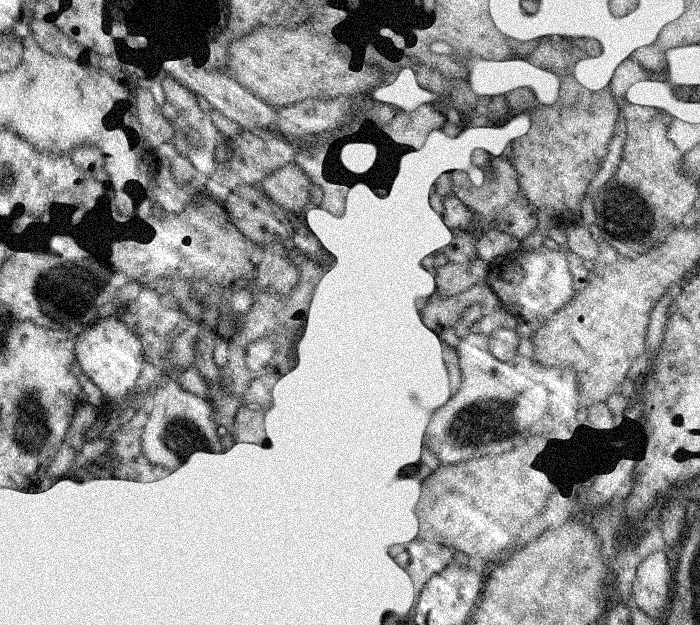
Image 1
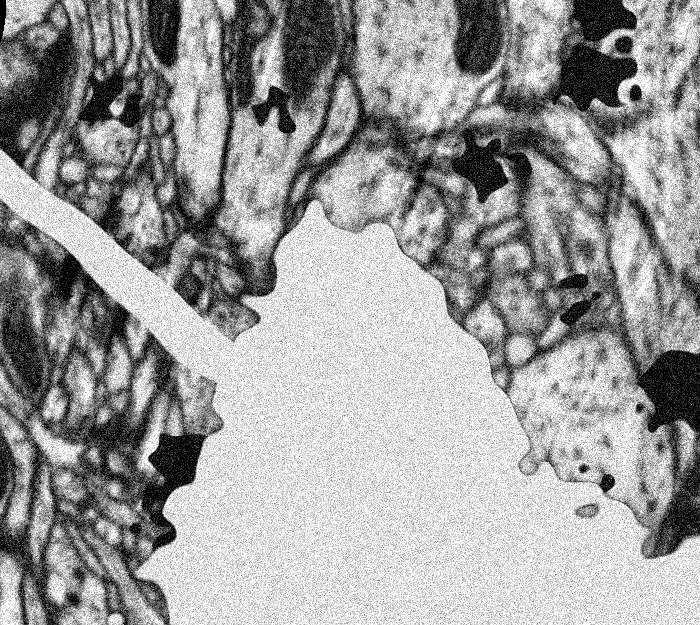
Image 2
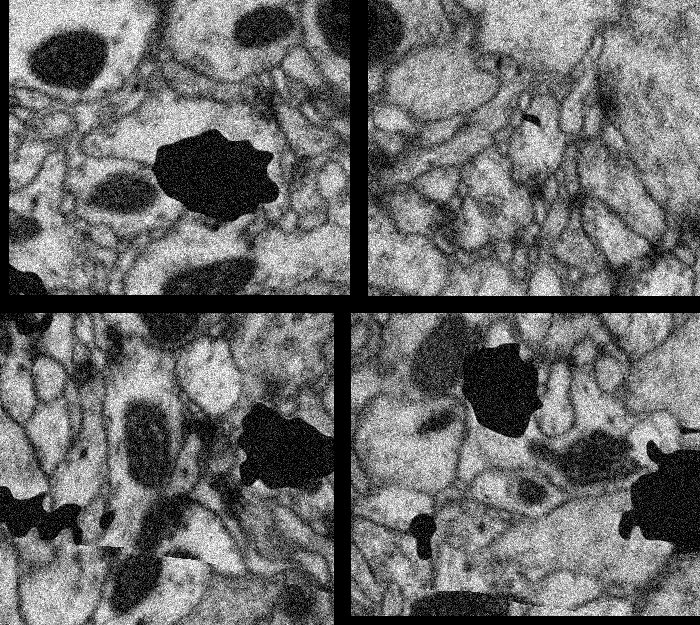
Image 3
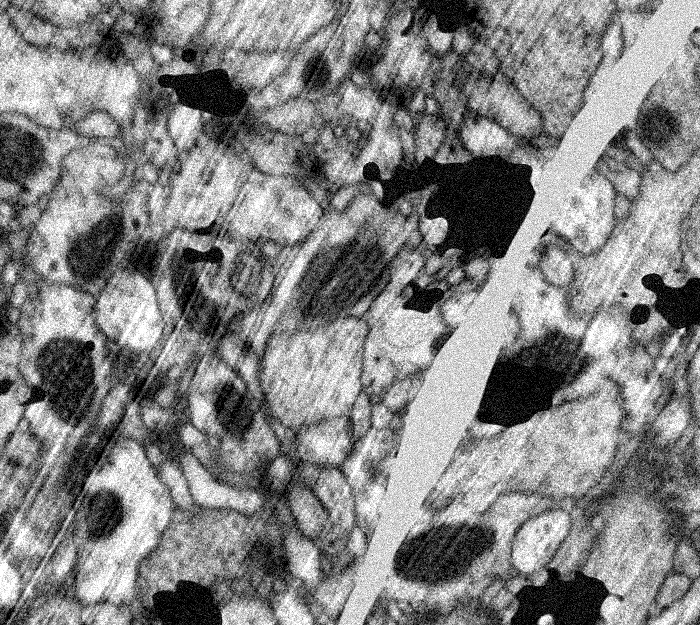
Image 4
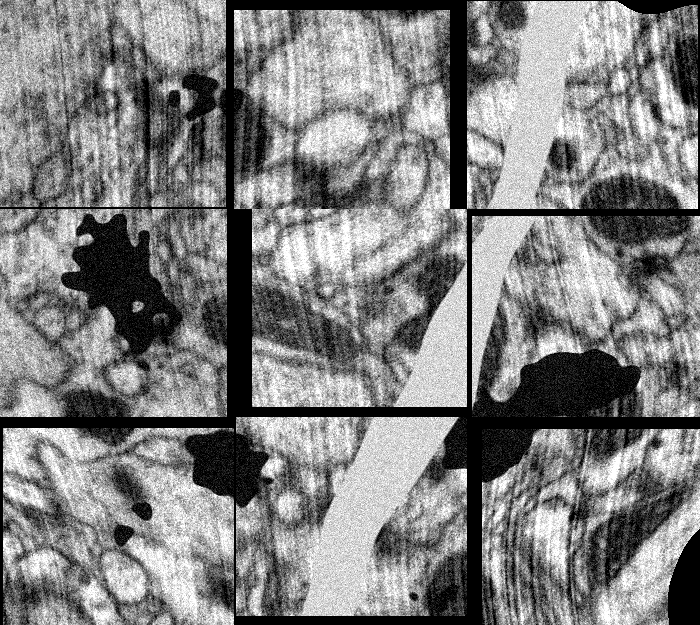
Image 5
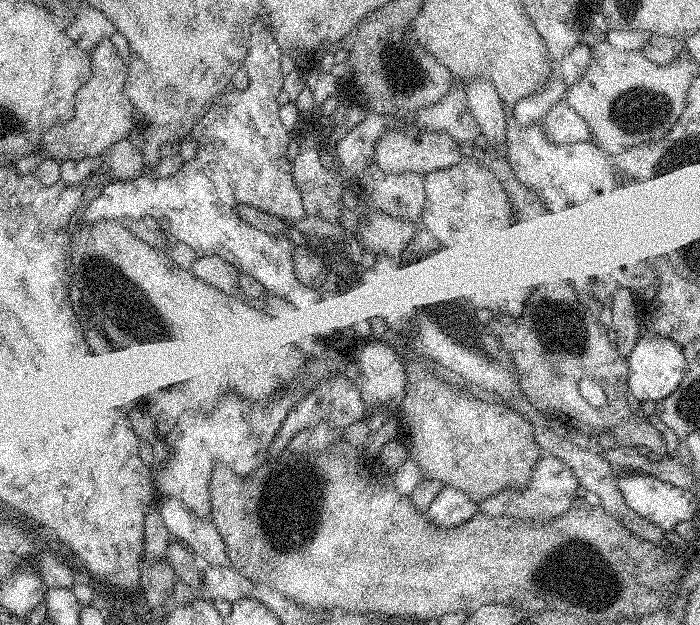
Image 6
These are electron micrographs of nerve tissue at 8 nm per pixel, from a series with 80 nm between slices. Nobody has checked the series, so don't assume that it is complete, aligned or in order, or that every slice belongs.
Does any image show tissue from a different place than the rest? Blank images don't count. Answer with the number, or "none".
2

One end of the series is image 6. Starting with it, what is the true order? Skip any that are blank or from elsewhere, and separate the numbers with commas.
6, 5, 4, 3, 1

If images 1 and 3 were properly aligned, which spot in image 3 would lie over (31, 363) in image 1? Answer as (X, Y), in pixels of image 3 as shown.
(143, 389)

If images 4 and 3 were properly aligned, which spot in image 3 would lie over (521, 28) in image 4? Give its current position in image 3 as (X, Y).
(643, 113)

